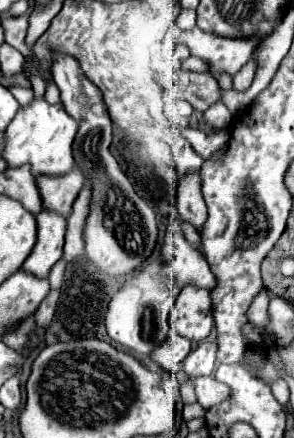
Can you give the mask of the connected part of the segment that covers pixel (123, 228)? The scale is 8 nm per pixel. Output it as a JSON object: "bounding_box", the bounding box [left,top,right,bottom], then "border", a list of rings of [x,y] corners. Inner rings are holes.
{"bounding_box":[52,54,158,276],"border":[[[58,54],[54,58],[54,64],[52,64],[52,80],[58,84],[58,90],[60,90],[60,100],[62,100],[62,106],[64,110],[76,118],[78,122],[78,134],[74,138],[74,162],[76,166],[82,170],[82,176],[84,176],[84,184],[88,184],[92,188],[92,202],[90,202],[90,188],[86,186],[76,202],[74,202],[74,210],[68,218],[68,230],[66,230],[66,244],[64,244],[64,260],[70,262],[70,260],[76,260],[80,254],[84,254],[84,248],[86,248],[86,254],[88,258],[106,274],[110,276],[124,276],[124,274],[130,274],[134,272],[154,250],[154,244],[156,244],[156,238],[158,238],[158,228],[156,228],[156,214],[154,210],[134,192],[132,184],[128,182],[128,178],[124,176],[124,172],[120,170],[116,158],[110,154],[110,142],[112,142],[112,120],[108,116],[108,110],[104,106],[104,100],[102,100],[102,94],[100,90],[88,82],[88,78],[84,78],[82,70],[80,70],[80,64],[78,60],[66,56],[66,54]]]}

